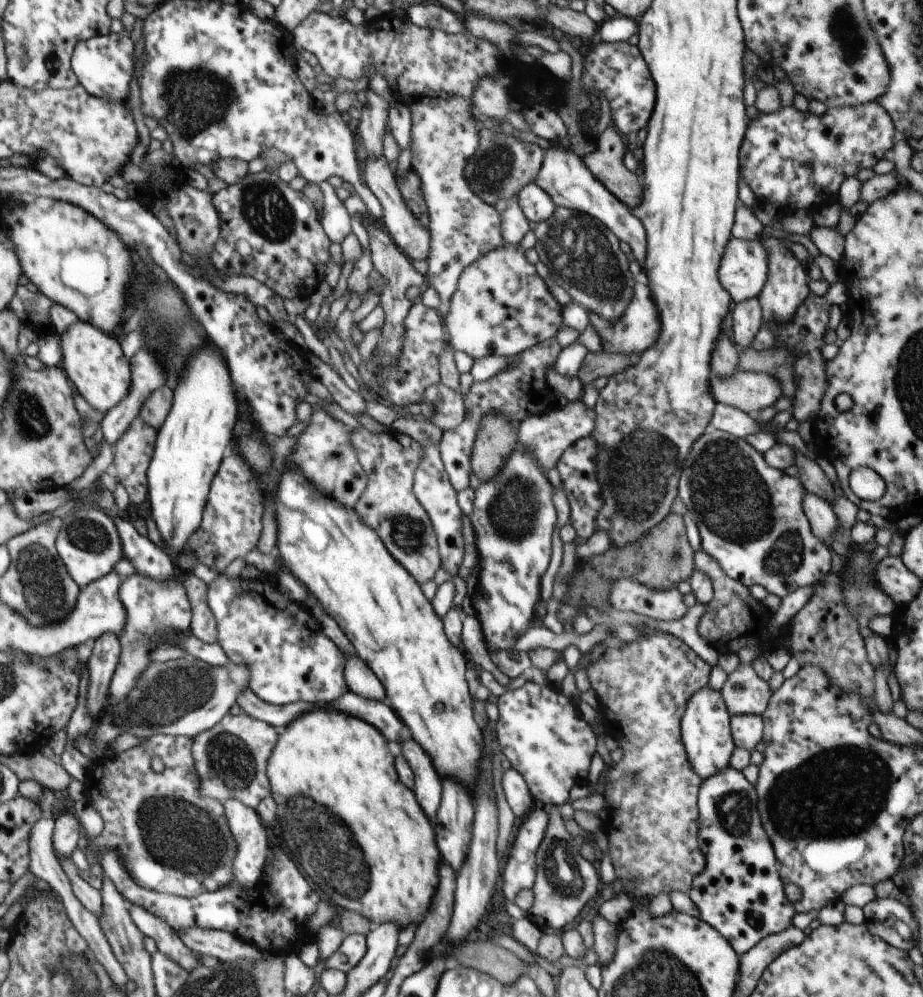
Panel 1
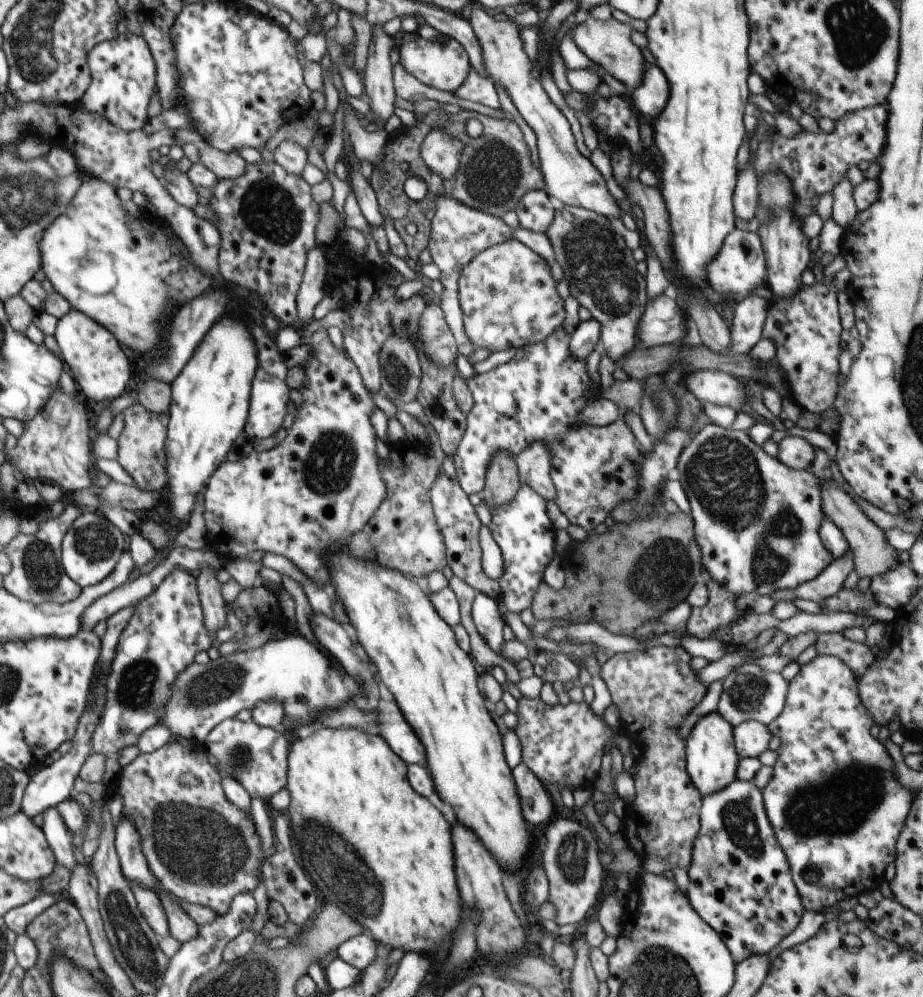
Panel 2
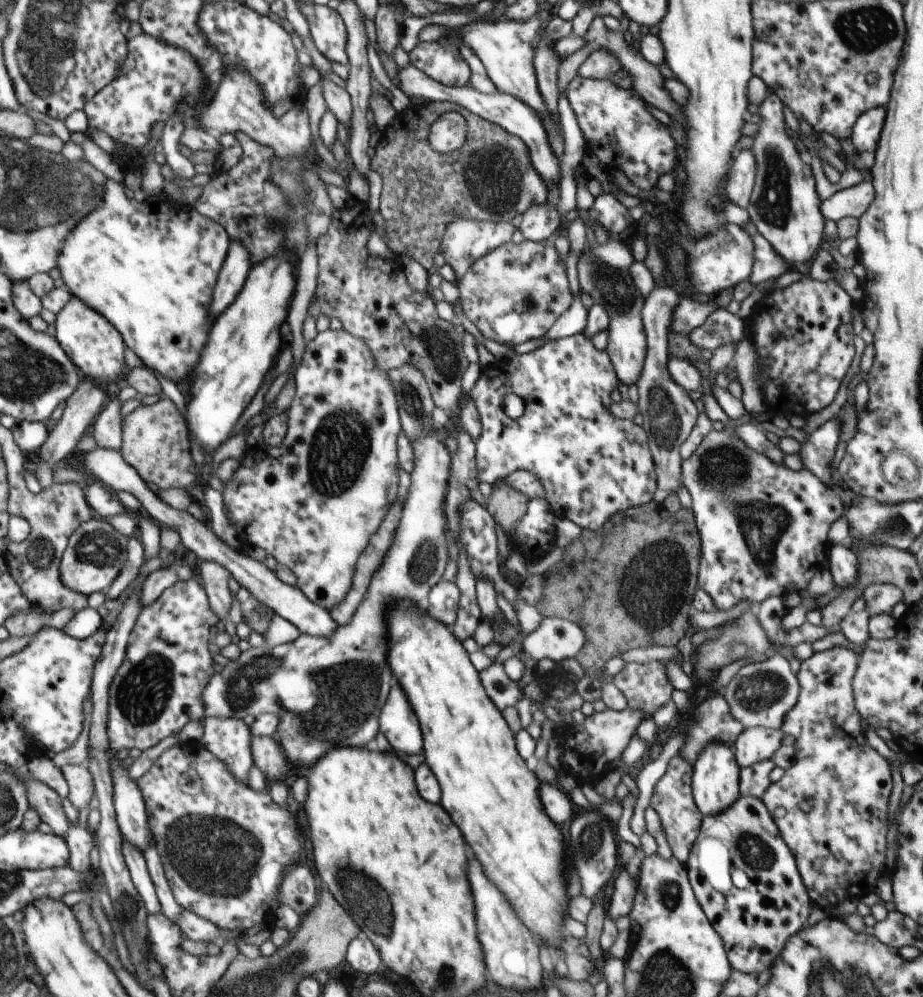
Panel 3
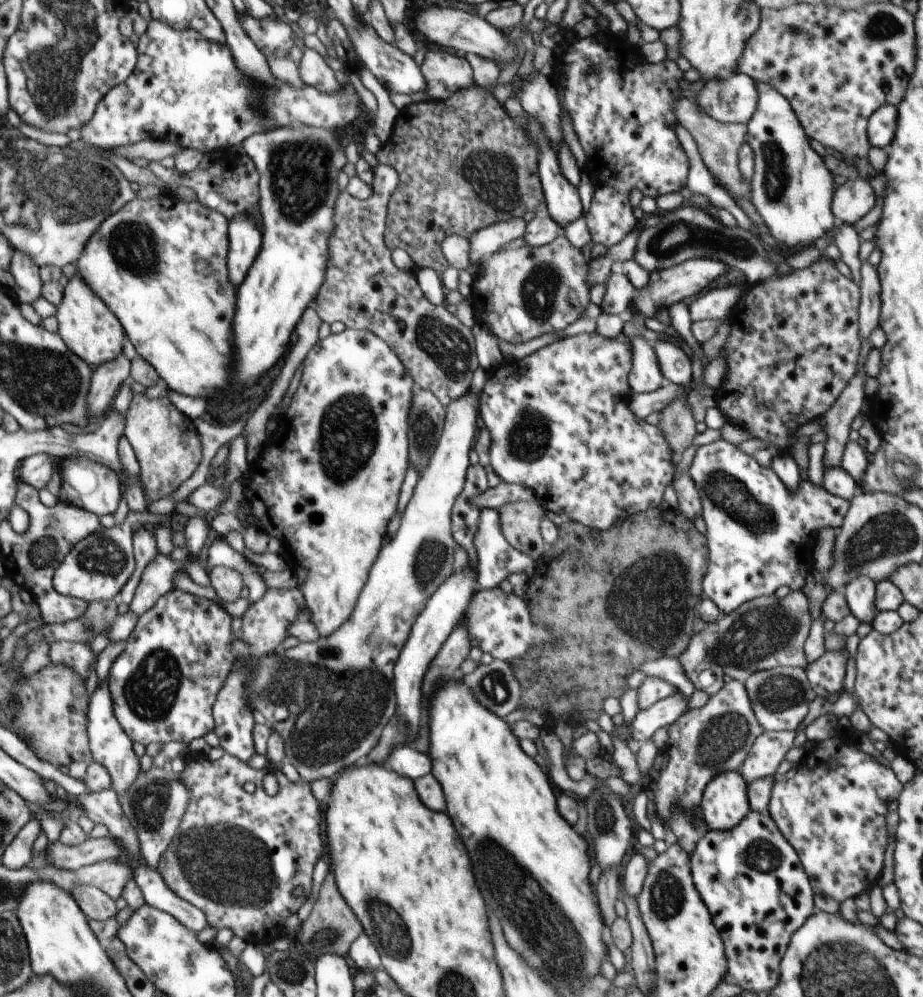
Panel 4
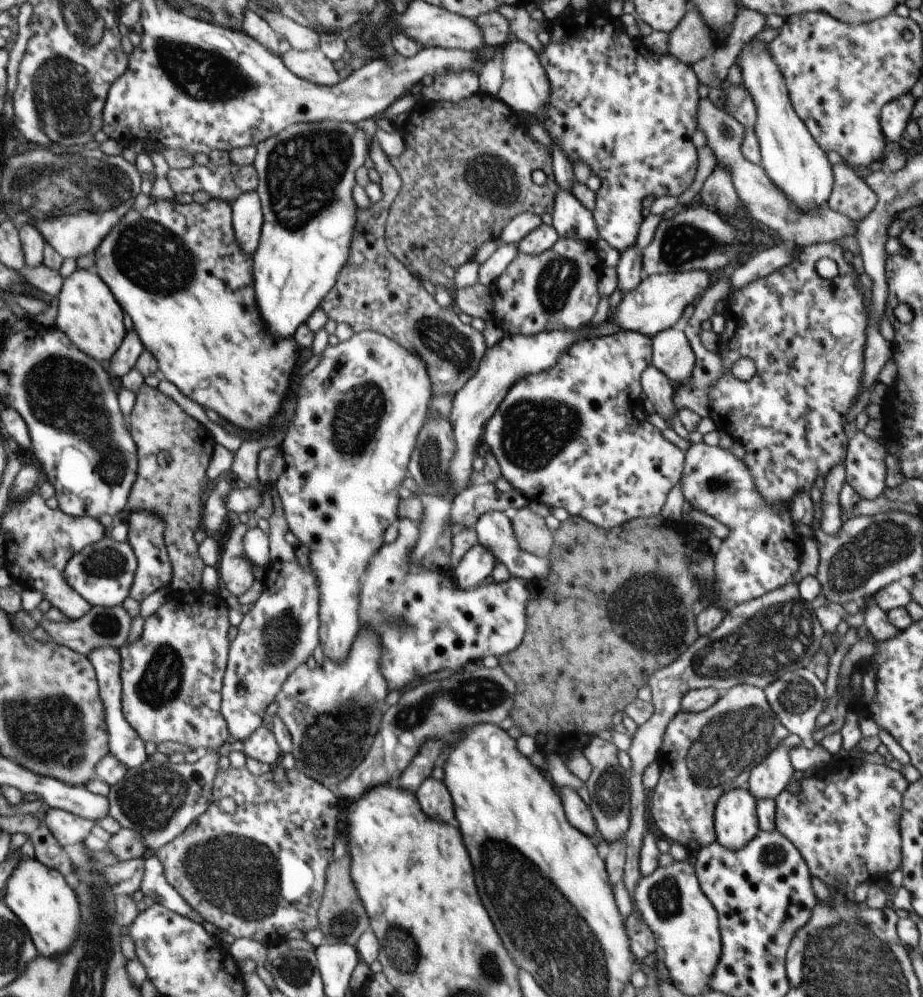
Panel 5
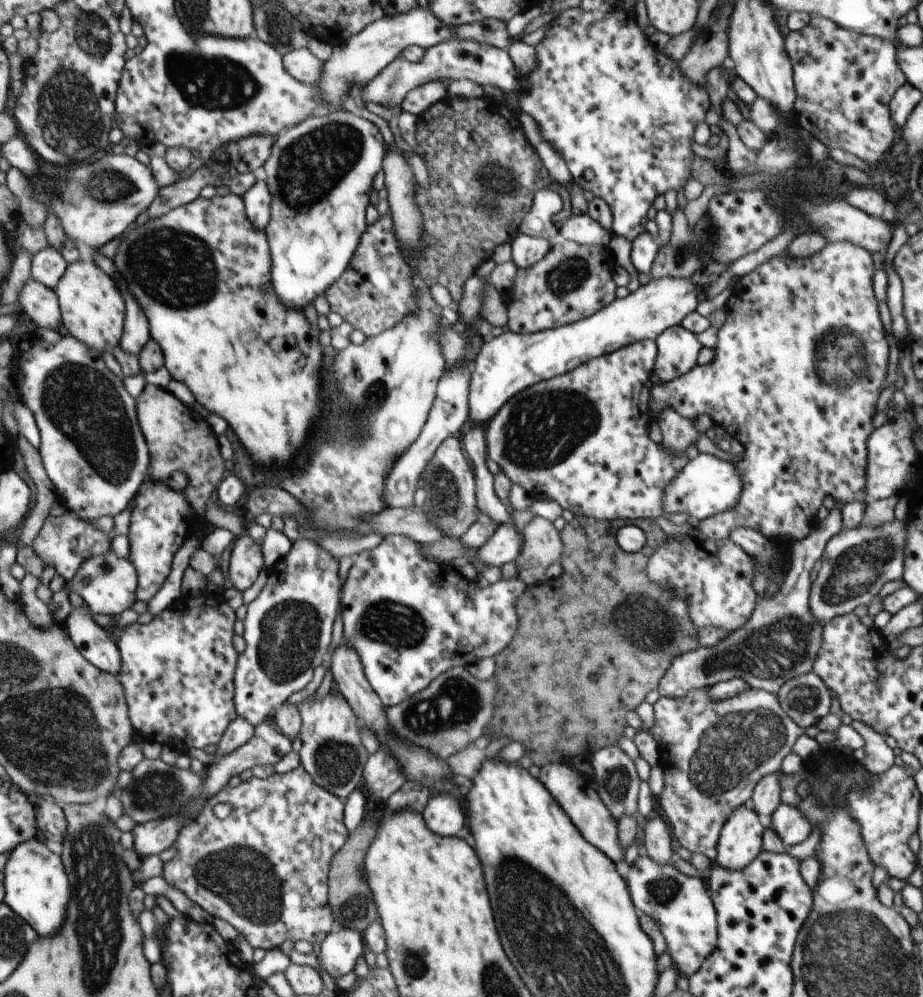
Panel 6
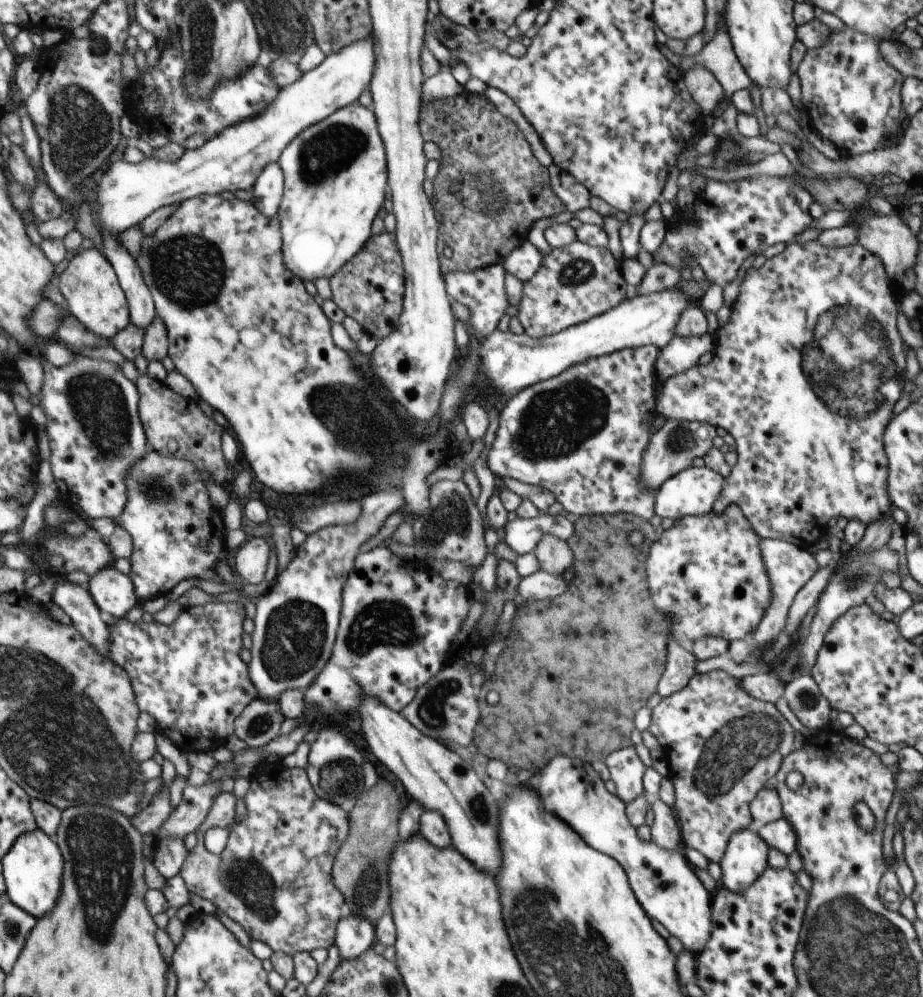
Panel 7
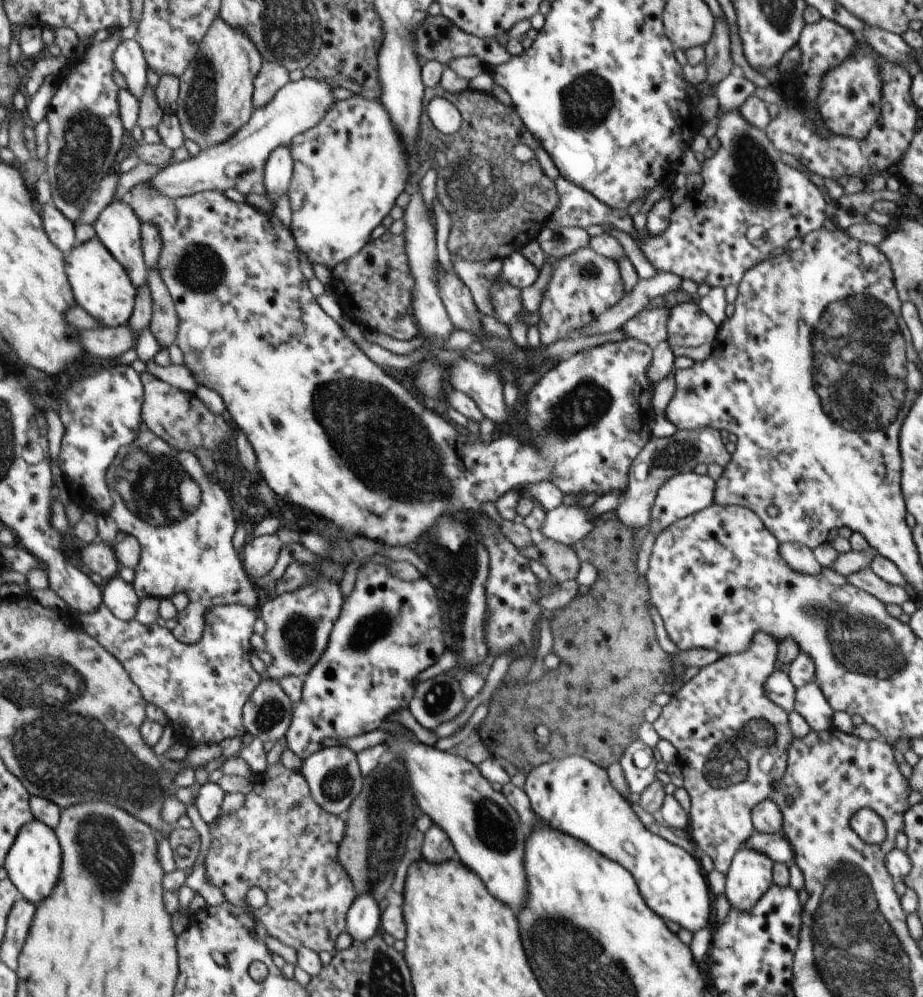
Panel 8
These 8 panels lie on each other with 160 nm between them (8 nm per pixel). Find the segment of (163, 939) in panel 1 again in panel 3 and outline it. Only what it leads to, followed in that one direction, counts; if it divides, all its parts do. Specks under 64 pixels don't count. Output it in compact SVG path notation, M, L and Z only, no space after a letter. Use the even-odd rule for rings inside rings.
M126 839L123 840L121 845L123 857L130 871L132 882L136 885L136 890L138 890L140 896L142 896L148 914L160 912L161 904L147 869L147 862L143 852Z

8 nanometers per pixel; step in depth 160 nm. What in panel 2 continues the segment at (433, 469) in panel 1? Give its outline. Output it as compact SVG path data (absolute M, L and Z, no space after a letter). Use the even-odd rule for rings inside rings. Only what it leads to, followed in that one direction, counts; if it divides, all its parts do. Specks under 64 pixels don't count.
M443 472L440 478L434 480L430 496L435 519L446 545L447 564L453 574L472 588L486 593L498 602L503 590L499 580L488 577L482 569L482 549L480 549L478 542L478 534L480 534L480 526L483 524L480 523L476 509L474 509L475 506L470 503L467 492L464 492L460 483L448 478Z

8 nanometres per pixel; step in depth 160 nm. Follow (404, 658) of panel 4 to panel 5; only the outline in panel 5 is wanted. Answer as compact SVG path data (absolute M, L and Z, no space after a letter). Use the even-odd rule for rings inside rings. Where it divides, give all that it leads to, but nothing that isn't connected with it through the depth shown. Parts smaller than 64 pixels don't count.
M476 543L452 571L454 582L463 589L478 586L497 563L497 556L488 547Z

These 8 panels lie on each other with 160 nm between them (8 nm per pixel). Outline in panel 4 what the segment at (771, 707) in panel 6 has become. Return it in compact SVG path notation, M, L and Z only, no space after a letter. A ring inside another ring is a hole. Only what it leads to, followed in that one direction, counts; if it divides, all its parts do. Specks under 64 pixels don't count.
M729 680L716 694L710 696L704 706L686 711L676 722L668 725L669 738L665 748L668 752L668 764L665 768L655 772L656 790L650 792L650 806L662 824L670 824L674 808L693 819L693 824L702 836L708 832L708 826L704 825L706 822L694 816L695 811L701 808L705 788L713 777L720 773L738 771L757 737L766 732L756 718L752 705L745 684L737 680Z

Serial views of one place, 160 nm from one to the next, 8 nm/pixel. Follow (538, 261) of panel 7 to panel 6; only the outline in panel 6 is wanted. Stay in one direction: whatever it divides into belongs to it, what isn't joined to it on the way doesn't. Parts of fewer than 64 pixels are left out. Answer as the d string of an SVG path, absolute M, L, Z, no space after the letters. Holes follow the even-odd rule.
M519 234L511 243L511 260L517 268L527 269L542 260L552 246L550 241Z

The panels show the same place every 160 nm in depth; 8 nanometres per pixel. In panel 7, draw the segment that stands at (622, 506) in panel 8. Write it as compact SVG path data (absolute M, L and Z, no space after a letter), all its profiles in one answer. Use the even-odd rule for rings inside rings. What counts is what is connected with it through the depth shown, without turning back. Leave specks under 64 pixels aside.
M667 419L660 430L650 437L648 446L642 455L641 479L649 491L657 491L669 478L680 471L692 467L692 460L704 457L713 447L712 439L716 436L716 427L698 421L680 421Z

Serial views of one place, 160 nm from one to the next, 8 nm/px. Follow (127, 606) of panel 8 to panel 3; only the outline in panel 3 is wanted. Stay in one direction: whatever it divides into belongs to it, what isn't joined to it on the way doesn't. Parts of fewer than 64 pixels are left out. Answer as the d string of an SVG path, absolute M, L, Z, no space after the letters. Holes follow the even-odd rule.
M93 516L83 522L72 534L63 552L59 566L60 578L66 588L74 592L85 594L92 592L109 593L109 588L122 572L128 555L130 537L122 535L119 531Z

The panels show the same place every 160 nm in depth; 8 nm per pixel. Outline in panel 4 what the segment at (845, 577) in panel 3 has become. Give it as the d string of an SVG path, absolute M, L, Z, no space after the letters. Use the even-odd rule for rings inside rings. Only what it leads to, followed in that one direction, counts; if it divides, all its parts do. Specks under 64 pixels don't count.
M857 576L842 591L842 597L850 612L859 620L872 626L877 615L875 607L875 582L868 577Z

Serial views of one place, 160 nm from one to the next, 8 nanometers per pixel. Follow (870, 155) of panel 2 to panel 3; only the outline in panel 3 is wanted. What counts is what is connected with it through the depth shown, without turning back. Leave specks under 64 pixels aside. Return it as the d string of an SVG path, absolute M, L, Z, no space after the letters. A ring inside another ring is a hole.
M885 107L868 109L859 116L853 126L851 136L858 155L862 152L875 152L881 139L886 117L887 110Z

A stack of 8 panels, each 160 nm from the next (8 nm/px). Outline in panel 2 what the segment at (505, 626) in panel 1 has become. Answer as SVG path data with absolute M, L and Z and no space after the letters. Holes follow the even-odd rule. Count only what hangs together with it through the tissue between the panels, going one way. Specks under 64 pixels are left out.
M521 484L514 500L503 507L490 510L492 524L489 529L504 557L504 574L498 579L503 592L497 602L504 620L508 613L521 613L531 606L543 581L544 569L555 557L556 528L546 513L546 502L535 490Z

